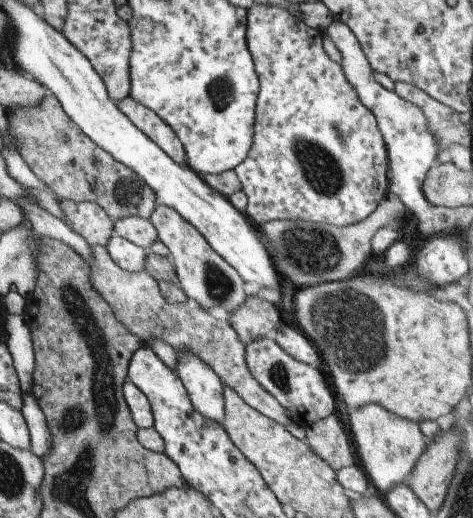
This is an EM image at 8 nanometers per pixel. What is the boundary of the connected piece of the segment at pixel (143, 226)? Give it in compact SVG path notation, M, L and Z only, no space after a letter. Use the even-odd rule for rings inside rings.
M137 216L124 217L113 221L112 233L144 249L149 249L150 245L158 239L150 221Z

